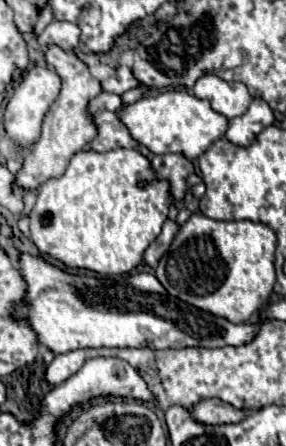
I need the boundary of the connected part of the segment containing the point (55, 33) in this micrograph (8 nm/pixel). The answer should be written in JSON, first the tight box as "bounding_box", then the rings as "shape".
{"bounding_box":[38,22,80,52],"shape":[[[50,22],[46,30],[38,36],[38,46],[44,52],[50,44],[60,46],[62,50],[74,50],[80,38],[80,28],[68,22]]]}

